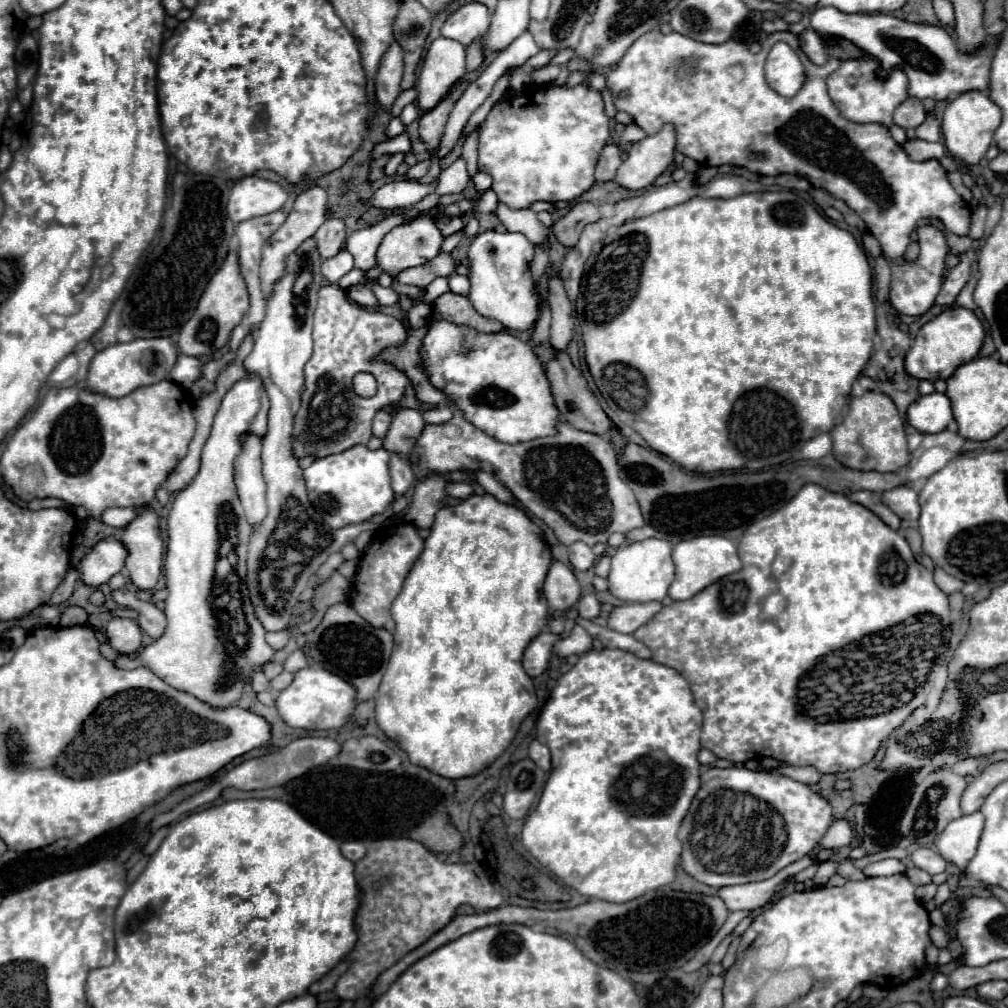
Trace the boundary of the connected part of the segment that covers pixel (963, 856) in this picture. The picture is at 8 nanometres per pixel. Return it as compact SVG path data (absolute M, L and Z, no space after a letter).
M981 812L961 816L955 822L949 822L947 830L943 830L943 834L939 834L939 838L935 840L939 854L947 862L953 862L961 870L961 874L965 874L967 864L977 852L977 844L983 832L983 822L985 820Z

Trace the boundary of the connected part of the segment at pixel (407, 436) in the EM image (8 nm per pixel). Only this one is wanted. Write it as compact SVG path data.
M399 408L393 412L393 420L391 420L391 428L389 428L389 436L385 438L385 448L391 452L399 452L409 456L415 448L417 436L421 434L425 426L423 416L419 414L419 410L411 410L411 408Z

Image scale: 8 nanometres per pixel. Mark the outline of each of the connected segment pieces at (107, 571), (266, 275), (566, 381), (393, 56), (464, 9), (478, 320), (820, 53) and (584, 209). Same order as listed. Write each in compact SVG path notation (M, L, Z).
M99 540L81 564L81 580L93 588L109 582L111 576L123 572L127 556L129 550L121 540Z
M311 186L309 190L301 192L295 200L295 206L291 210L291 214L287 216L287 220L283 222L283 226L267 240L267 244L263 244L263 262L261 262L261 288L265 298L269 298L273 294L273 286L277 280L281 280L287 272L287 258L291 254L297 252L297 248L309 240L315 230L327 220L327 196L325 190L319 186Z
M543 346L533 348L535 354L543 360L545 370L547 370L547 378L551 382L551 392L555 398L555 404L561 412L561 422L569 422L571 426L575 426L577 430L587 430L587 432L595 432L595 434L605 434L609 430L609 418L603 412L603 408L599 406L599 402L595 400L593 392L589 390L585 378L581 376L581 372L571 364L569 356L559 352L557 358L549 358L549 350Z
M393 42L387 54L383 56L381 68L375 76L377 102L385 108L385 112L391 110L395 98L401 94L401 74L403 74L403 52L401 46Z
M467 2L459 6L455 12L451 12L441 28L441 36L453 38L461 42L463 46L469 46L471 42L483 38L487 34L487 26L491 20L491 12L481 2Z
M453 292L441 294L433 304L431 322L441 322L441 320L471 328L471 330L477 330L483 334L495 334L495 332L503 330L503 326L499 326L499 322L491 322L489 318L483 318L481 314L477 314L467 296L459 296Z
M807 28L799 34L799 40L801 40L801 48L803 52L807 54L807 58L815 64L823 64L827 62L827 54L825 54L825 48L823 48L823 42L819 38L819 34L813 30L813 28Z
M577 202L571 206L571 210L553 226L553 232L557 236L557 240L563 246L575 246L575 242L579 240L583 228L587 224L593 224L601 220L601 212L597 210L595 204L591 202Z

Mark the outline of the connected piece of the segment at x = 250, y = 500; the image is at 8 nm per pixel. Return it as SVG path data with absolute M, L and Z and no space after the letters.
M247 436L243 440L243 454L235 462L235 484L239 492L245 518L251 528L257 528L267 516L265 482L261 476L261 438Z

